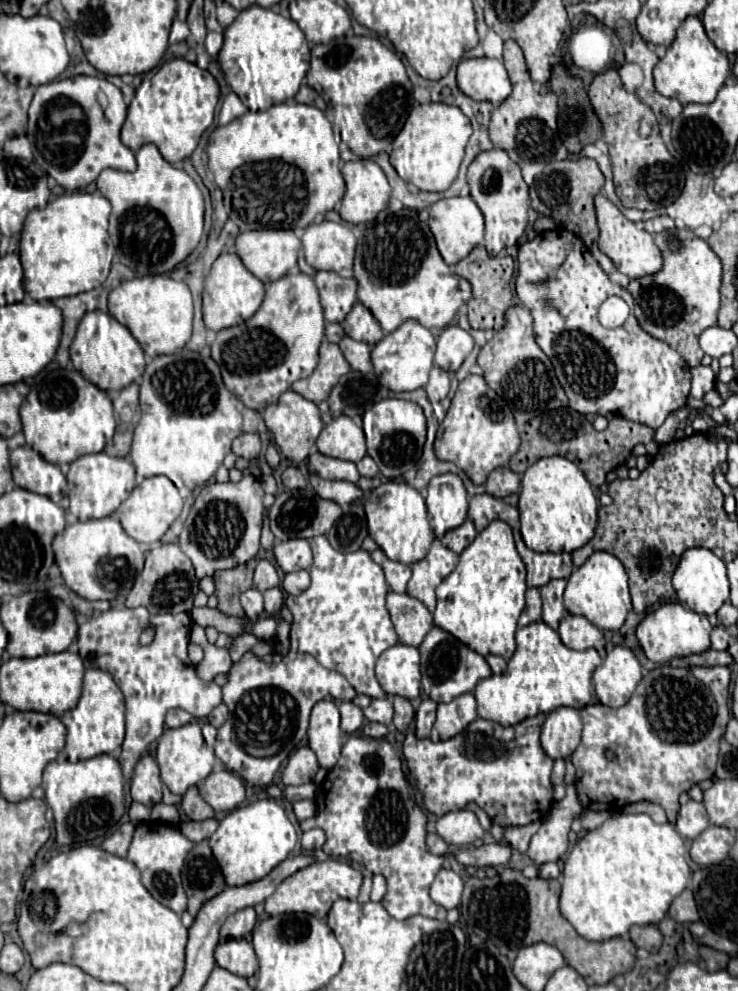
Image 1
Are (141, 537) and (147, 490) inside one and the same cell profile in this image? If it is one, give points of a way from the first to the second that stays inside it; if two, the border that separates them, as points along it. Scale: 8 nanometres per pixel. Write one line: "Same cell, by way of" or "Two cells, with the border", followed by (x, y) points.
Same cell, by way of (150, 519)

